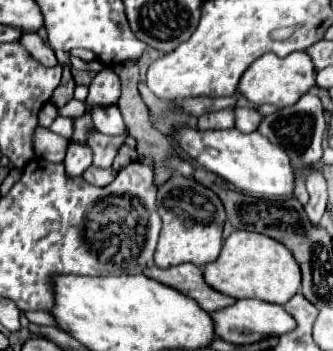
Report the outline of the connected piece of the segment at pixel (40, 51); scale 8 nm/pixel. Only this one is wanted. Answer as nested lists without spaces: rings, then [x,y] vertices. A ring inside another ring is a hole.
[[[21,34],[19,38],[19,44],[25,46],[25,50],[35,58],[39,60],[43,66],[53,66],[57,64],[57,58],[55,58],[55,52],[41,40],[39,34]]]

